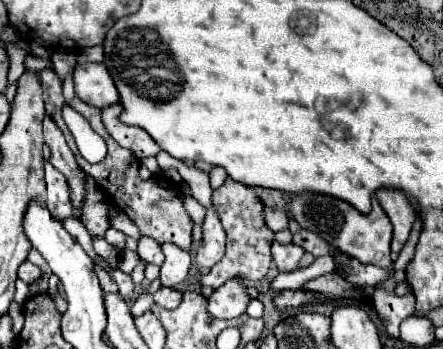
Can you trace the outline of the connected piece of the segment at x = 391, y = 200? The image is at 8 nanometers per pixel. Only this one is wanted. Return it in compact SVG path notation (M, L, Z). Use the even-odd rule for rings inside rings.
M382 188L378 190L378 202L384 208L384 212L388 214L392 226L394 226L394 236L392 236L392 250L400 252L404 242L408 240L410 228L416 220L416 212L414 208L408 204L406 194L402 194L402 190L390 190L390 188Z

